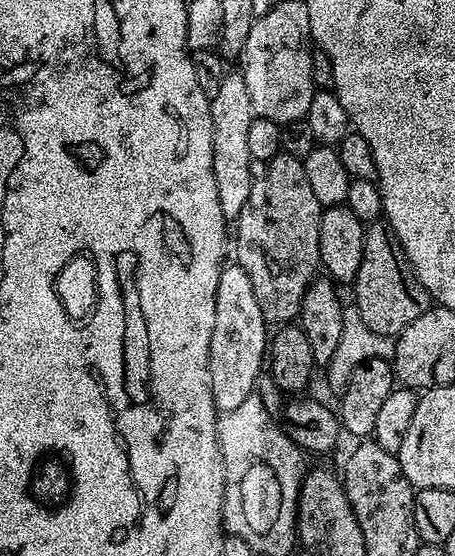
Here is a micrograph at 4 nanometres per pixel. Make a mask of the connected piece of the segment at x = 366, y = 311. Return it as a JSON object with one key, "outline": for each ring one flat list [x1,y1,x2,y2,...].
{"outline":[[381,220,372,223,365,231,363,264,359,264,359,272,353,277,351,289,357,297,355,309,360,312,363,324,379,336,393,338,403,333,407,324,419,320,419,316,431,308,427,288,419,284,399,240]]}

